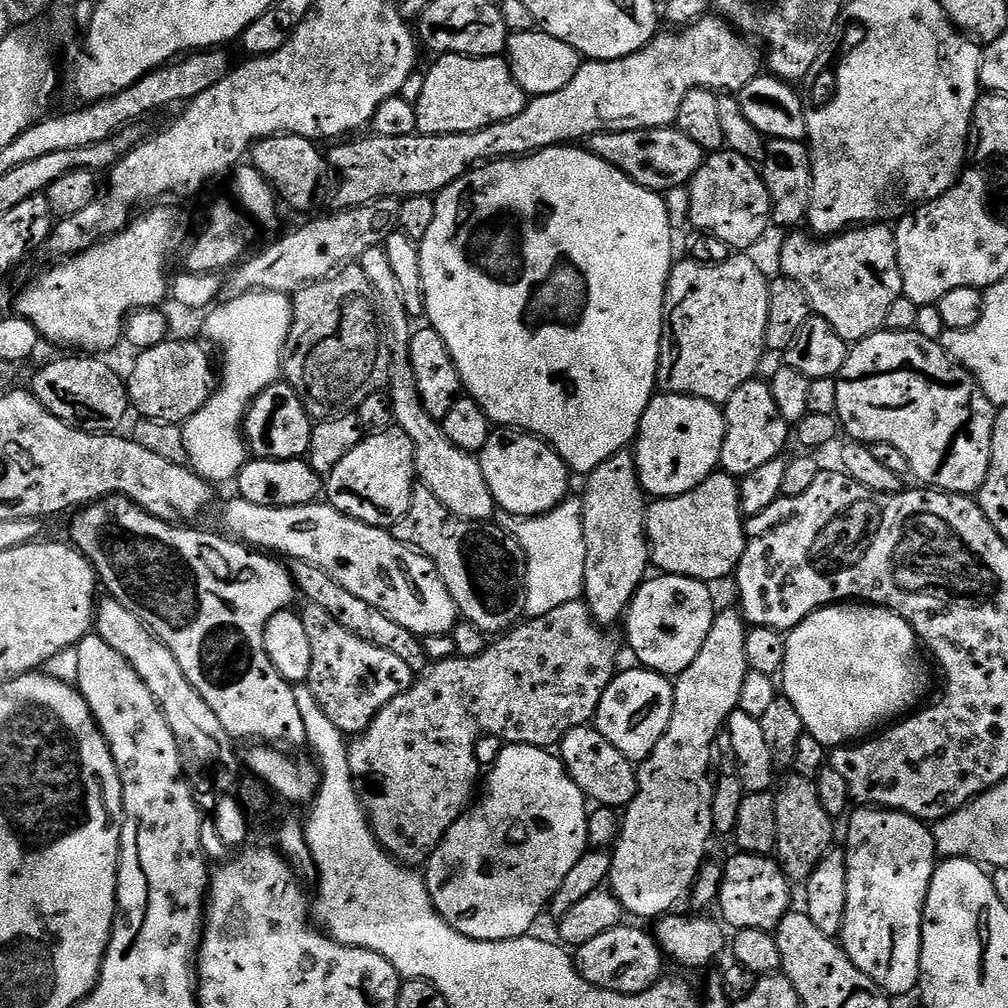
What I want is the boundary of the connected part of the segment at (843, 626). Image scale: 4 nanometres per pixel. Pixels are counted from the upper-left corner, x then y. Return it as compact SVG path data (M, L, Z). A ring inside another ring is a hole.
M867 602L830 604L827 608L817 608L814 614L807 616L799 626L787 633L786 662L784 663L782 673L782 692L790 702L794 702L798 714L802 714L802 722L804 723L807 735L818 738L818 742L822 742L825 746L848 746L853 742L859 741L861 738L867 737L871 733L868 732L871 728L876 728L879 724L884 723L884 725L887 725L889 722L911 713L921 703L919 700L928 692L928 668L924 665L920 652L922 653L922 645L916 638L916 631L898 613Z

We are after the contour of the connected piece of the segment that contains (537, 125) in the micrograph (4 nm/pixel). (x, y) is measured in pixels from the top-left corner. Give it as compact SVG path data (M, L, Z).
M709 14L698 23L687 28L679 30L668 30L672 32L661 31L647 46L642 50L638 50L634 54L630 54L626 58L618 58L617 60L588 60L581 63L578 74L574 74L574 78L570 78L567 86L562 86L562 90L558 90L555 94L542 94L541 96L533 96L528 101L528 105L522 110L522 114L514 114L514 118L510 118L506 122L498 122L494 126L486 126L477 132L467 132L466 134L446 134L445 136L422 136L413 134L410 136L377 136L368 134L365 140L356 140L360 138L352 138L347 142L336 142L331 145L332 149L327 149L326 155L329 164L338 173L338 191L334 197L335 203L340 208L357 208L363 204L369 204L375 200L386 200L389 198L407 198L410 196L431 196L435 197L446 186L453 184L459 176L465 176L467 172L471 172L481 162L491 162L494 160L503 160L505 158L515 158L517 156L530 156L534 152L540 152L543 148L555 148L557 146L568 146L573 142L584 142L589 138L600 135L601 132L642 132L645 128L666 128L675 125L678 118L678 106L682 106L682 98L686 98L686 94L690 94L690 90L695 88L711 88L717 94L739 94L746 86L750 86L750 82L754 82L754 78L761 75L762 72L762 56L751 48L749 41L737 29L733 28L727 20L716 14Z

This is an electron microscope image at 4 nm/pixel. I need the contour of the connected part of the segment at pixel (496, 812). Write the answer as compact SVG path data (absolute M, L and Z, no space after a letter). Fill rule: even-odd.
M504 744L497 760L487 769L486 779L483 781L482 791L479 793L478 799L469 807L467 812L463 812L459 816L454 822L454 826L450 826L450 830L444 835L442 842L436 847L434 854L427 862L428 893L440 917L450 926L454 926L454 930L458 930L458 934L466 934L466 938L471 940L509 940L510 938L529 935L533 931L532 923L539 918L543 908L545 911L551 905L553 894L558 890L558 886L562 886L566 874L570 874L574 862L581 860L584 853L589 851L589 815L590 808L586 803L584 791L570 778L570 774L564 769L559 755L553 754L546 748L535 748L525 744Z

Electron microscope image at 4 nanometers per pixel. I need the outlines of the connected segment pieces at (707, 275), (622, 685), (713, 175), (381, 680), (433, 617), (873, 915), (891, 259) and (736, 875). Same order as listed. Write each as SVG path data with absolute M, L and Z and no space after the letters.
M732 254L721 264L699 265L691 258L684 258L684 261L673 263L672 273L668 276L668 289L664 295L664 337L660 343L660 357L658 358L658 374L656 375L657 385L665 393L673 396L693 396L709 400L711 404L723 406L746 381L753 379L760 368L760 359L766 356L764 339L766 338L766 320L770 318L770 290L768 289L769 277L764 277L764 272L751 260L748 254Z
M635 666L629 672L617 671L615 678L606 686L606 694L602 694L602 702L598 702L598 710L594 717L594 726L614 746L614 750L622 750L626 758L633 762L642 762L658 746L658 738L666 734L666 726L670 726L670 714L674 710L674 684L661 672L651 672L643 666Z
M721 150L705 159L704 165L694 174L688 188L690 194L690 224L693 229L722 238L732 250L752 250L767 234L772 224L772 199L764 185L761 169L753 161L742 158L742 154Z
M305 603L304 609L299 613L302 618L302 626L306 626L306 634L310 637L310 658L308 659L308 674L306 677L306 686L318 698L318 706L342 730L345 737L355 738L360 733L365 732L370 726L370 722L380 711L382 706L389 704L398 694L402 694L410 685L412 685L414 674L402 658L397 658L395 654L390 654L390 650L382 650L382 646L374 646L358 634L350 634L346 626L338 626L322 606L314 606Z
M233 498L225 502L220 516L229 528L227 531L237 541L280 558L288 556L289 561L310 562L326 570L330 578L338 582L338 586L350 590L350 594L362 598L362 602L370 602L370 606L382 610L386 618L394 618L398 626L406 626L406 630L410 630L415 636L447 636L458 623L456 603L450 590L446 590L446 582L442 582L434 562L430 562L430 558L426 558L409 544L395 540L387 528L375 528L366 522L350 518L327 502L275 508L254 506L254 502Z
M860 806L847 817L848 823L848 885L846 886L846 918L840 931L838 940L842 945L844 953L862 970L862 974L870 977L877 986L889 997L904 996L907 992L915 993L920 983L920 939L922 938L922 922L924 921L924 903L930 890L932 876L936 872L938 853L936 840L932 837L932 828L925 821L916 820L905 812L891 812L888 808L877 808L875 806Z
M884 222L853 226L827 238L813 238L807 231L800 231L804 230L785 235L788 237L780 248L779 271L806 290L813 313L826 318L849 342L865 340L881 331L890 306L904 295L895 231Z
M737 851L735 855L722 864L724 877L718 901L721 912L719 915L723 923L732 930L745 928L772 932L793 907L793 881L789 880L788 875L780 869L780 865L771 855L752 856L741 851Z

